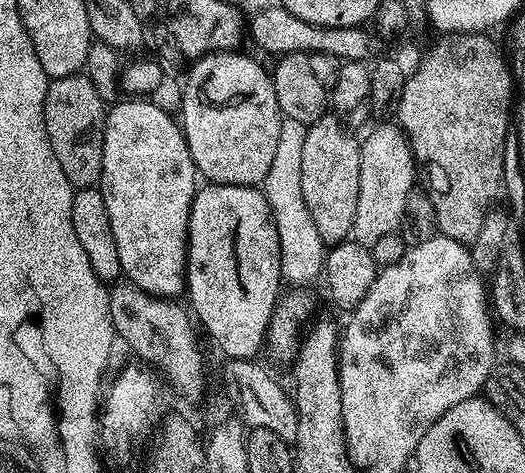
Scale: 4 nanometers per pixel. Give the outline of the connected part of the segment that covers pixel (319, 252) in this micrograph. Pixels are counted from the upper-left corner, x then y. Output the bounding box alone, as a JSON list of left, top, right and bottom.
[260,118,328,285]

